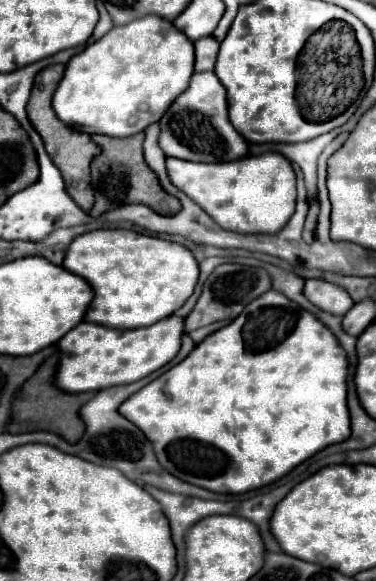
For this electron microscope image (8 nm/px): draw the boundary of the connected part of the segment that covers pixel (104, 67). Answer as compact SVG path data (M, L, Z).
M142 17L124 27L110 29L100 41L86 47L82 53L74 55L66 65L64 77L52 97L52 107L56 117L66 125L72 125L84 133L100 133L110 137L132 137L142 133L148 125L160 121L172 101L188 89L190 77L194 73L194 45L174 29L172 23L162 17Z

